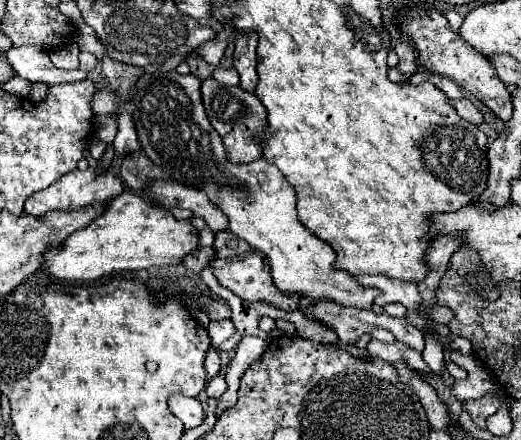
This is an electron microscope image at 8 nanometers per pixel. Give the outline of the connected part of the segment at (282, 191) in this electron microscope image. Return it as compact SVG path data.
M176 71L166 75L144 73L134 89L132 119L146 155L174 181L204 191L212 205L224 211L228 229L268 259L272 279L282 293L298 293L310 305L326 299L344 307L372 309L380 291L376 287L364 287L352 275L334 269L336 253L332 247L316 239L296 219L296 191L292 191L284 175L266 159L246 165L228 161L222 139L204 111L198 77L178 75Z

